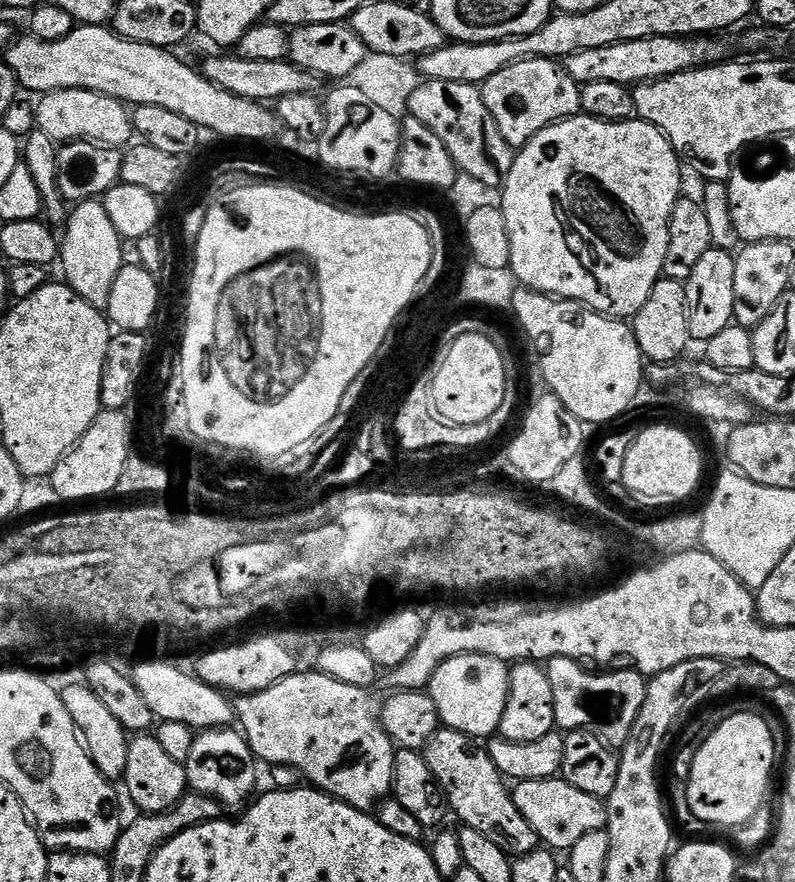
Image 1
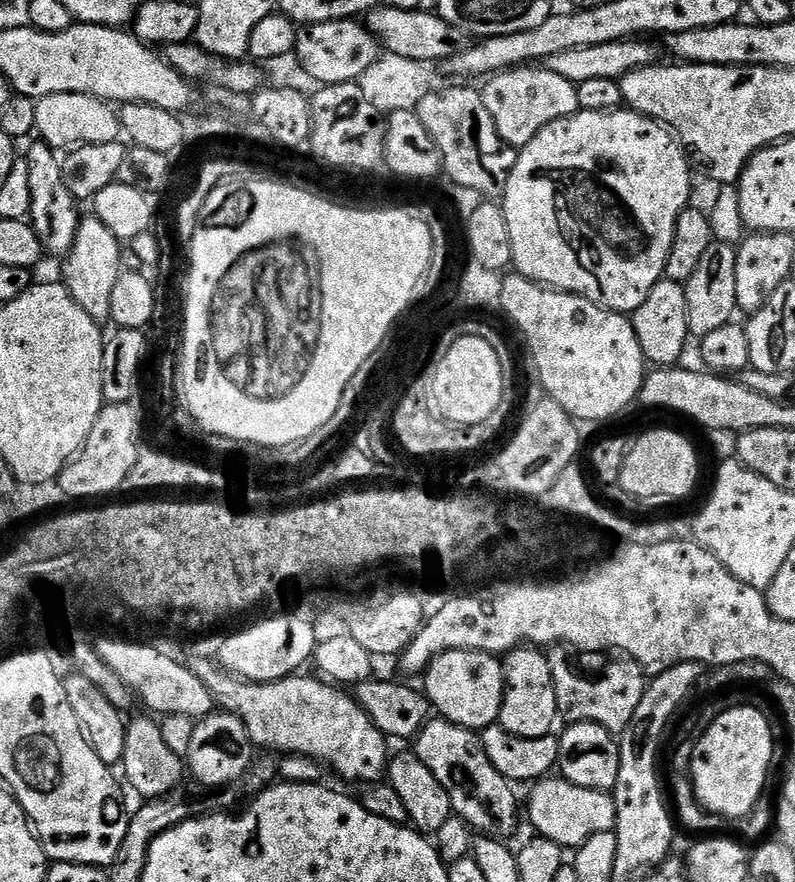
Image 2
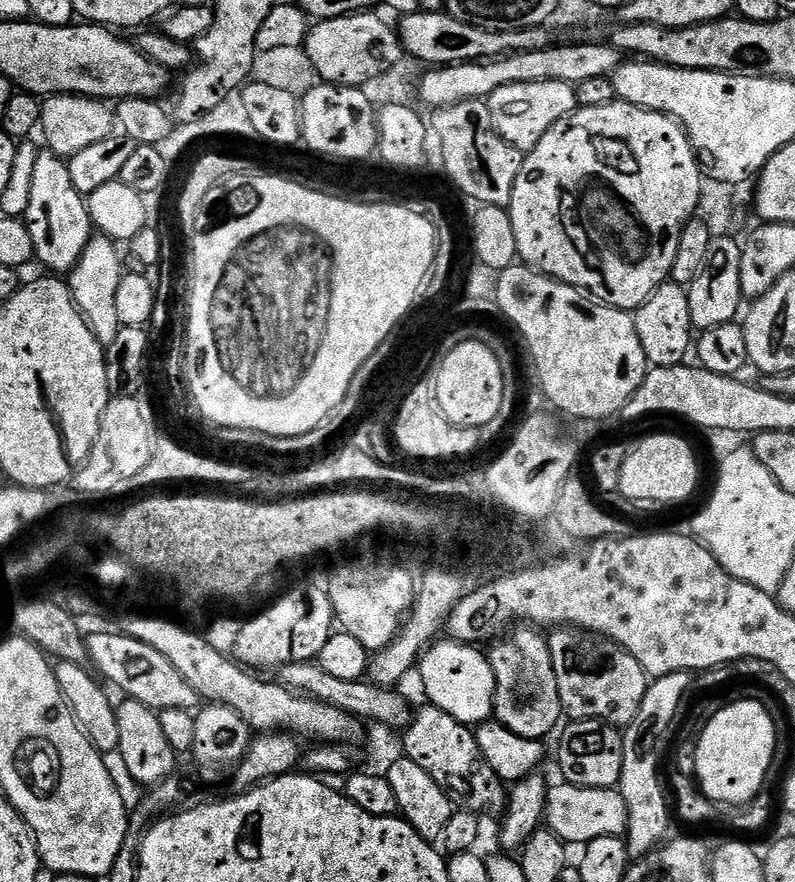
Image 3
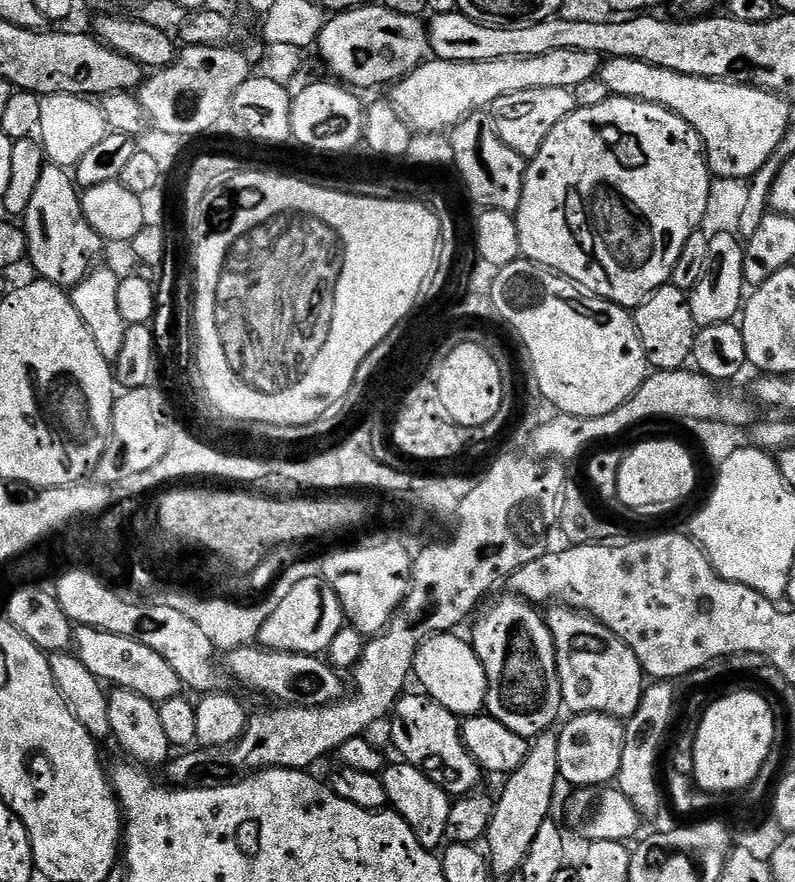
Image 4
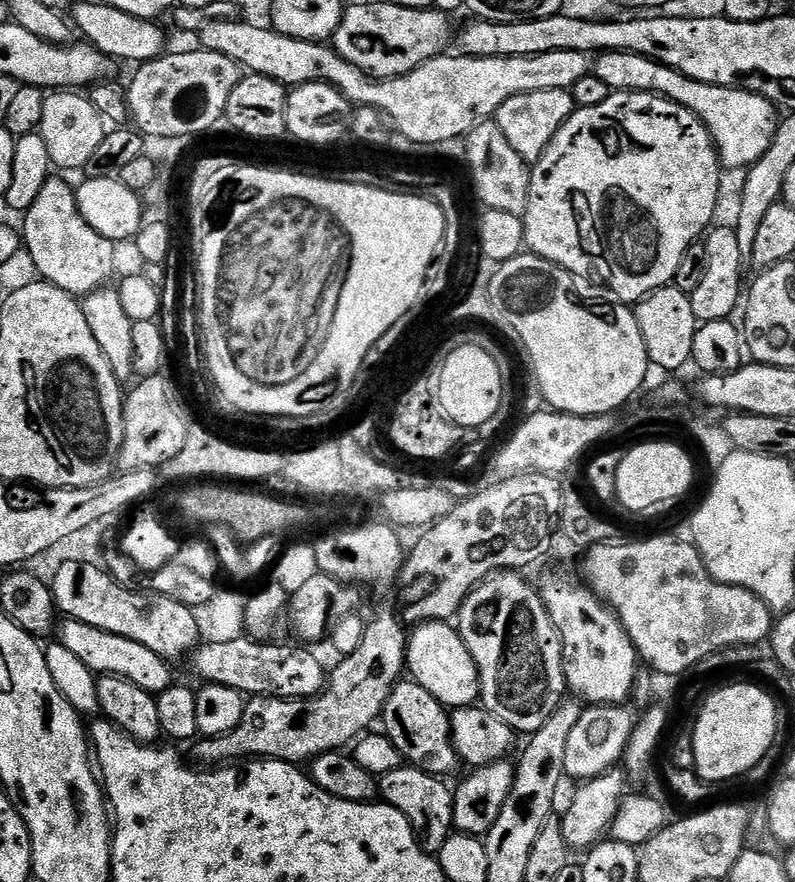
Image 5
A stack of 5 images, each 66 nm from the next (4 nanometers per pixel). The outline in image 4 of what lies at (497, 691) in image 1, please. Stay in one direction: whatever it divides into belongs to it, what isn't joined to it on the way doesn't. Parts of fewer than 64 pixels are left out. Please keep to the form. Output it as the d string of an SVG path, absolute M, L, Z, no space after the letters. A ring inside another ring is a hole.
M437 634L429 636L416 651L415 679L420 679L420 684L425 693L437 700L446 710L455 716L467 718L485 711L488 703L488 679L486 670L472 649L471 643L464 640L460 634Z

